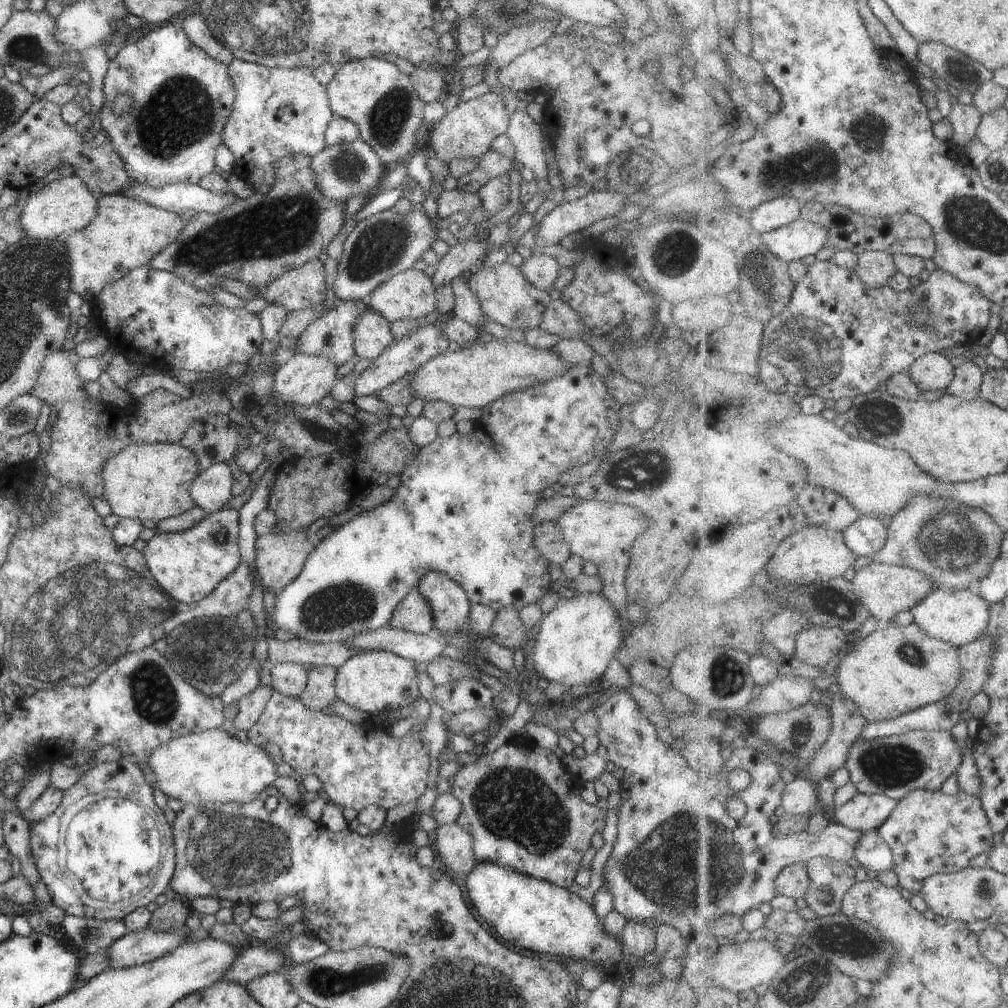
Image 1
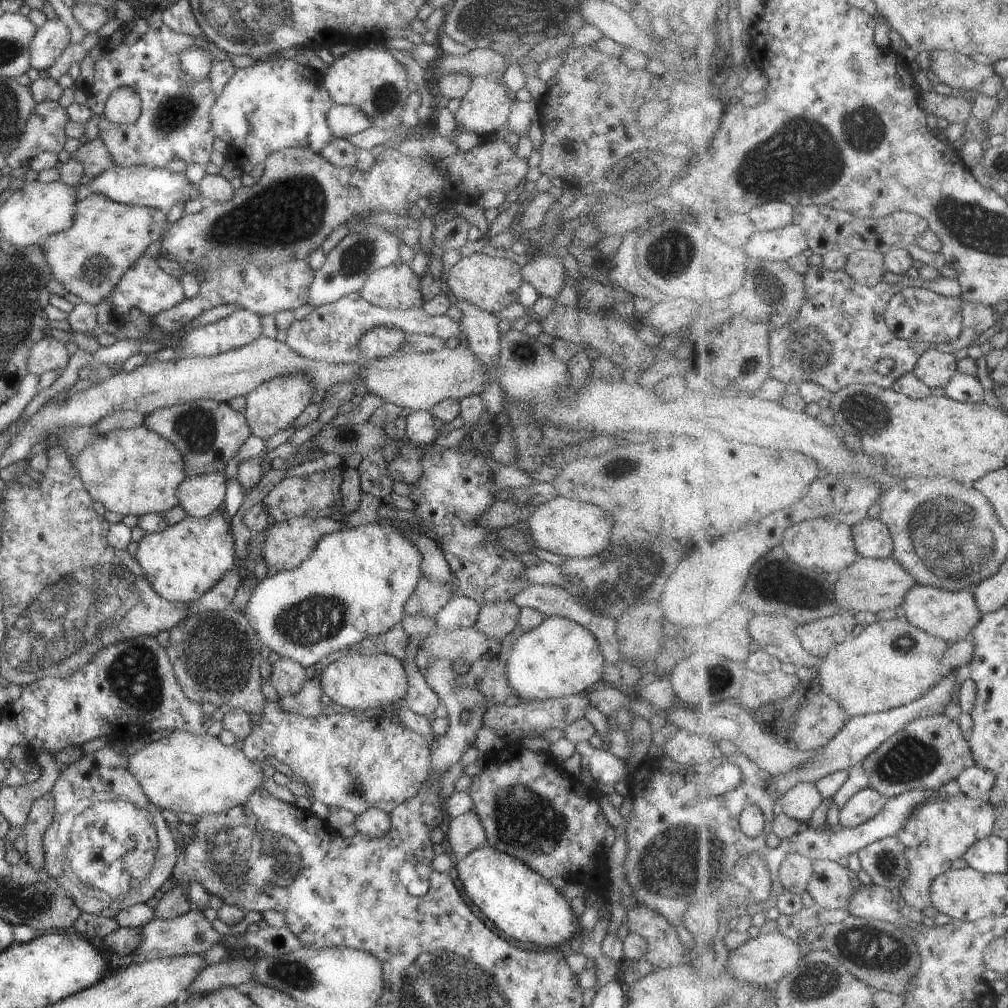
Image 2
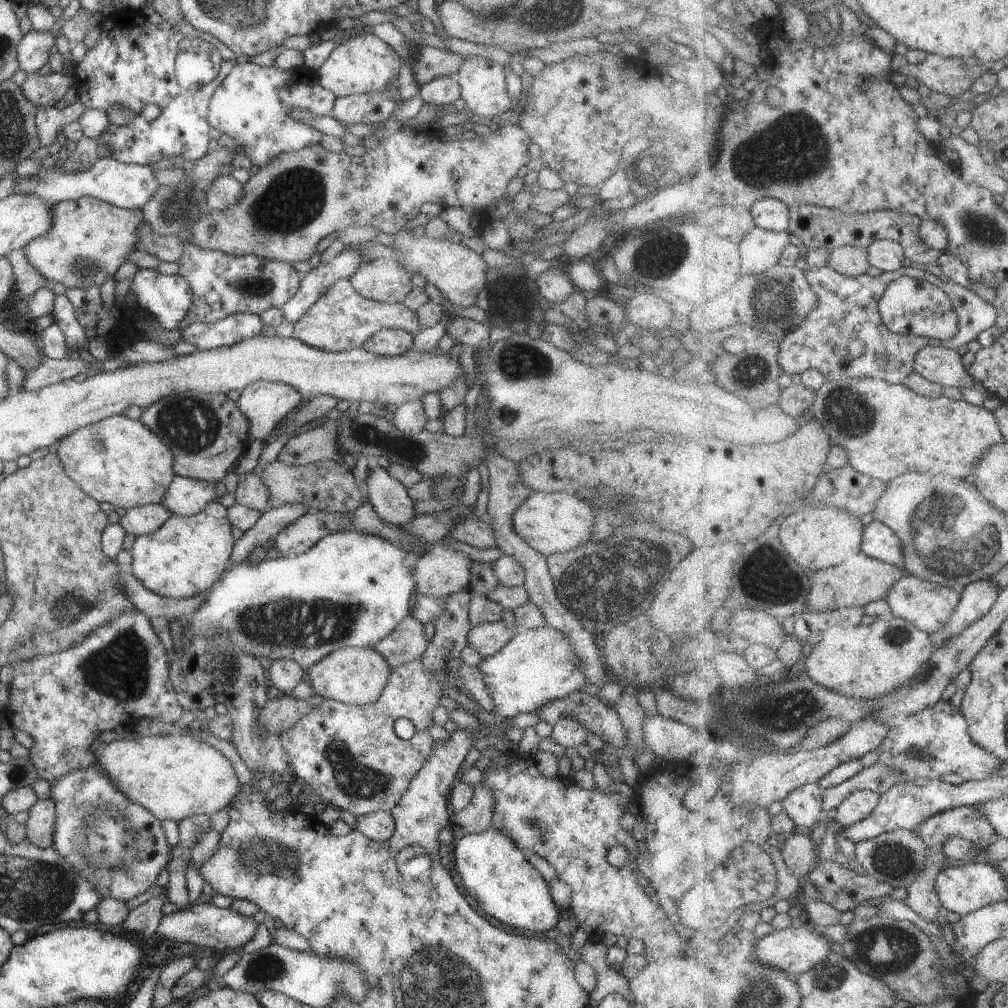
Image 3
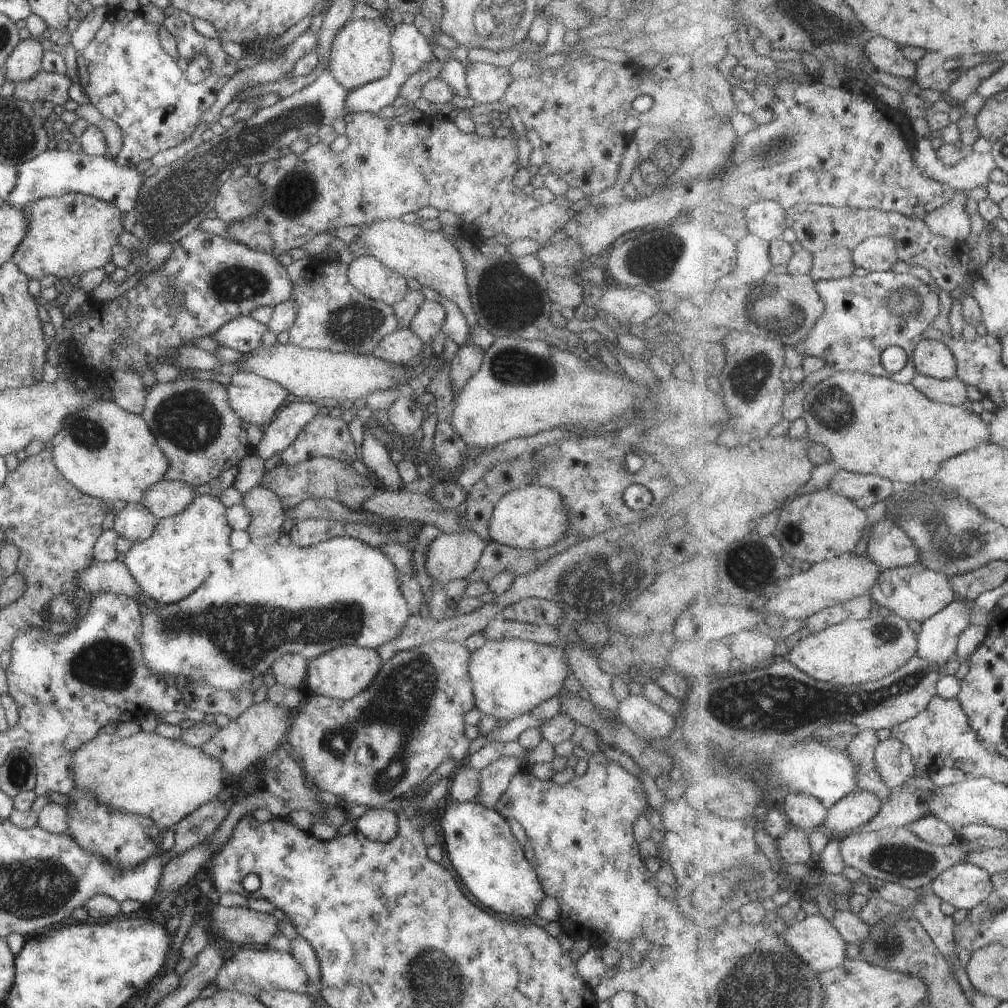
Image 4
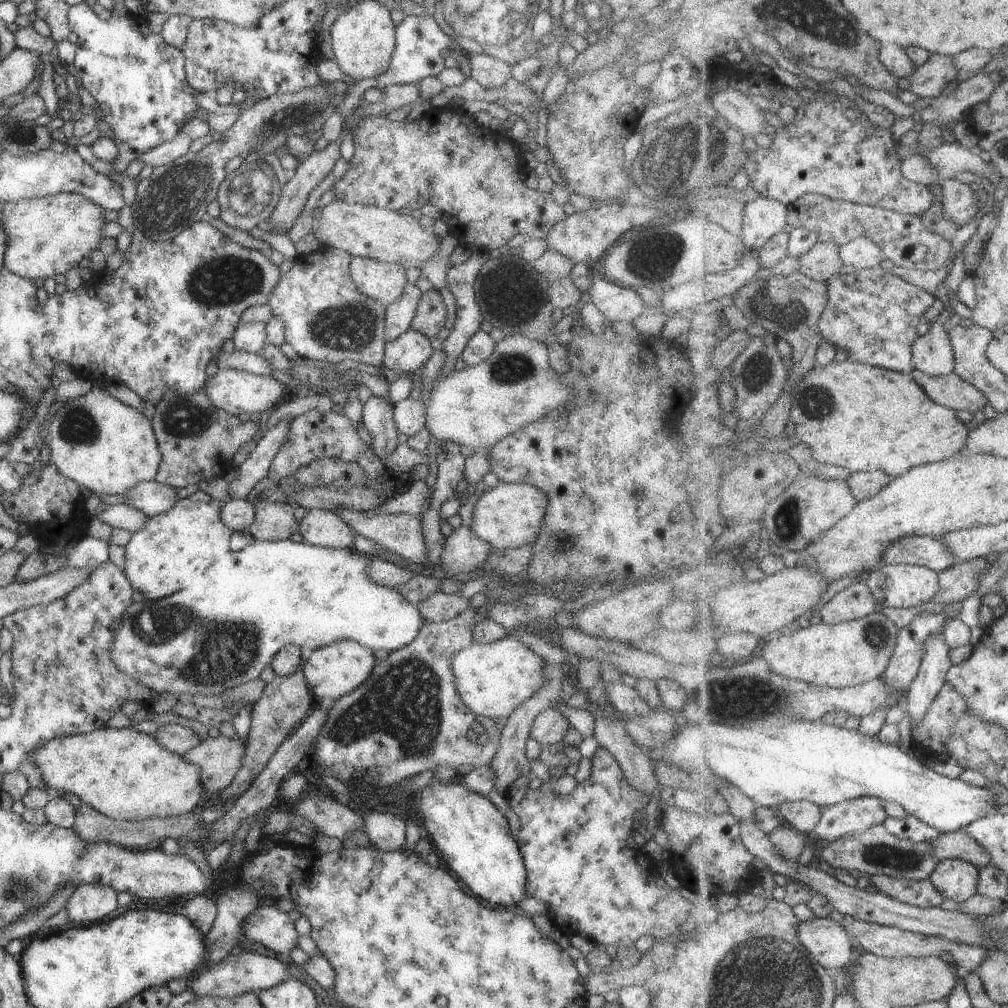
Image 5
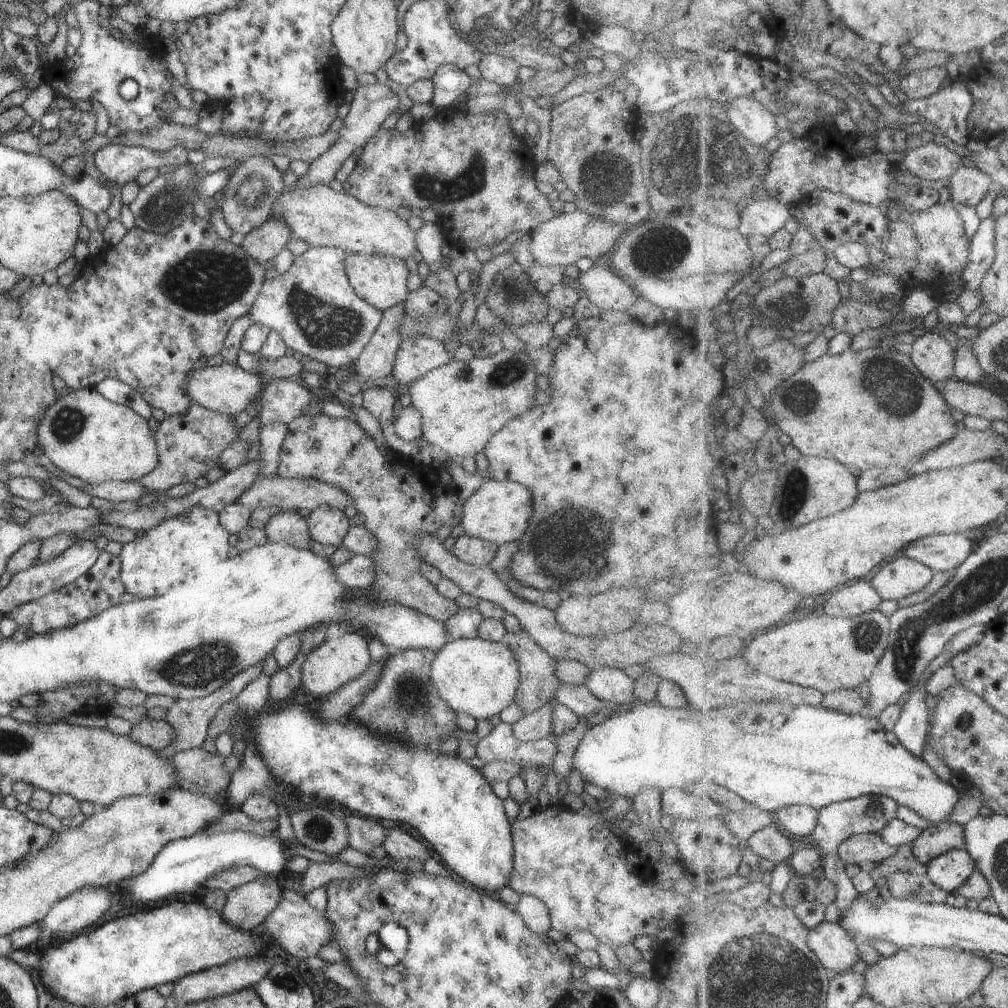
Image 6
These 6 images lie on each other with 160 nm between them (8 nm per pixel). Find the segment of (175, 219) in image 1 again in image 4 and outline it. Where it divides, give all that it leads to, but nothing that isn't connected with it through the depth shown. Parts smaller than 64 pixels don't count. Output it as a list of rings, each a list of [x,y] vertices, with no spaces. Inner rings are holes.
[[[67,193],[60,197],[43,197],[21,208],[28,220],[23,240],[12,254],[11,262],[29,279],[41,279],[52,274],[66,281],[75,275],[101,269],[110,261],[111,246],[123,232],[123,214],[113,204],[81,193]]]

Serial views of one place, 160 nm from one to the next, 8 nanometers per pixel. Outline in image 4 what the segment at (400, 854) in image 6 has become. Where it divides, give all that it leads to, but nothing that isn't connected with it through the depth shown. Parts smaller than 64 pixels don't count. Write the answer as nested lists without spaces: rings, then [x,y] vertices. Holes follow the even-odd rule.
[[[382,808],[367,809],[356,820],[355,830],[370,841],[387,842],[397,832],[395,813]]]

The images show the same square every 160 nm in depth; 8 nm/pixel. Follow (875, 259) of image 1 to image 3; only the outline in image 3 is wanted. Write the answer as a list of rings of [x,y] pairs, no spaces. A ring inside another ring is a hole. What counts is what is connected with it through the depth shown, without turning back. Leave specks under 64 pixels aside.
[[[851,245],[832,251],[828,264],[832,269],[848,277],[866,275],[871,265],[868,250]]]

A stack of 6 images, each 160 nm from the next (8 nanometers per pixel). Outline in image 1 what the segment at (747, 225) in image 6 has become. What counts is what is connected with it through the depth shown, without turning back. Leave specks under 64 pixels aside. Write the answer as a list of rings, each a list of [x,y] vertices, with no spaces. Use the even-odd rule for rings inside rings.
[[[777,196],[760,204],[752,212],[750,222],[754,230],[762,235],[795,222],[802,216],[802,205],[803,202],[794,196]]]

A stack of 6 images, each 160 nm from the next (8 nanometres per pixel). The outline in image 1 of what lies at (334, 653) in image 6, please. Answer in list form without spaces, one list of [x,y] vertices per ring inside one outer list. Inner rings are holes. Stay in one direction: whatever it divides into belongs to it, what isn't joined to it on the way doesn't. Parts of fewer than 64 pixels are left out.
[[[387,651],[355,653],[336,668],[334,678],[336,698],[357,710],[366,712],[373,718],[389,709],[407,707],[419,694],[417,691],[419,678],[413,667],[414,664],[411,659],[405,660]]]

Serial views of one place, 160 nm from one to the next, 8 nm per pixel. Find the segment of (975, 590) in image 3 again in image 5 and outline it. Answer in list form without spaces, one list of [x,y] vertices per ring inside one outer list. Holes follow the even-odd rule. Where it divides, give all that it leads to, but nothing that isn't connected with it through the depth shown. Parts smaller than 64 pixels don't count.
[[[938,634],[931,635],[925,641],[924,648],[925,653],[923,653],[922,665],[919,674],[917,675],[917,678],[911,683],[907,700],[906,716],[909,717],[909,722],[911,724],[911,736],[912,728],[915,725],[918,725],[925,718],[925,714],[928,713],[929,708],[931,708],[933,702],[935,702],[937,695],[941,692],[941,689],[946,685],[948,672],[952,669],[953,666],[953,664],[951,664],[951,658],[949,658],[949,650],[951,650],[951,647],[945,642],[944,636]]]

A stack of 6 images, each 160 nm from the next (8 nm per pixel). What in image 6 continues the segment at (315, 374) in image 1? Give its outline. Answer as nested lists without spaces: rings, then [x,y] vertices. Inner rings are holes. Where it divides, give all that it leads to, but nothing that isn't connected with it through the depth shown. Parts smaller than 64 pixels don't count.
[[[222,362],[212,367],[205,366],[199,371],[189,371],[184,391],[190,402],[197,403],[200,407],[222,415],[236,415],[244,411],[249,402],[258,399],[263,385],[264,380],[259,375],[243,371],[237,363]]]

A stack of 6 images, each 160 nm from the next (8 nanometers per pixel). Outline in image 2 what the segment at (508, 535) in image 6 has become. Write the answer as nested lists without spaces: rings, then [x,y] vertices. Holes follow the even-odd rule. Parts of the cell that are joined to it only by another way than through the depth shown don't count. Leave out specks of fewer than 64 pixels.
[[[559,495],[537,504],[536,509],[528,516],[526,524],[531,540],[537,548],[569,559],[584,559],[599,554],[609,546],[614,520],[597,505]]]

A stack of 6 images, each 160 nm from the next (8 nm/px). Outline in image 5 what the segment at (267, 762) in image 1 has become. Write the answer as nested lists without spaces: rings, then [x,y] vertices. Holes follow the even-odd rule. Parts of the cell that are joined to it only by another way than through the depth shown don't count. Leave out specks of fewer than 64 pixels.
[[[105,726],[91,731],[90,733],[85,733],[84,735],[69,735],[66,737],[57,737],[55,739],[48,740],[42,747],[37,747],[32,750],[32,758],[30,761],[33,761],[41,771],[42,779],[46,784],[46,788],[49,788],[52,791],[63,790],[63,792],[73,794],[73,796],[77,796],[77,798],[79,798],[81,803],[85,802],[87,806],[94,808],[102,815],[122,821],[163,819],[164,817],[176,817],[177,815],[183,813],[189,813],[195,808],[195,806],[197,806],[199,796],[202,794],[203,790],[200,783],[200,768],[196,764],[186,761],[182,755],[169,752],[166,748],[163,748],[157,740],[155,740],[155,737],[140,733],[131,729],[130,726],[120,729]]]

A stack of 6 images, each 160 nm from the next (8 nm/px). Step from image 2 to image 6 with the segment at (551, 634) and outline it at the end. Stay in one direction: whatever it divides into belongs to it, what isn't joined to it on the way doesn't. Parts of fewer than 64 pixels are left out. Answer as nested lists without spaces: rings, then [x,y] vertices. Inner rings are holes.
[[[477,636],[455,639],[441,646],[429,667],[428,677],[450,709],[469,714],[475,720],[485,720],[513,703],[519,675],[515,655],[506,641],[494,643]]]

